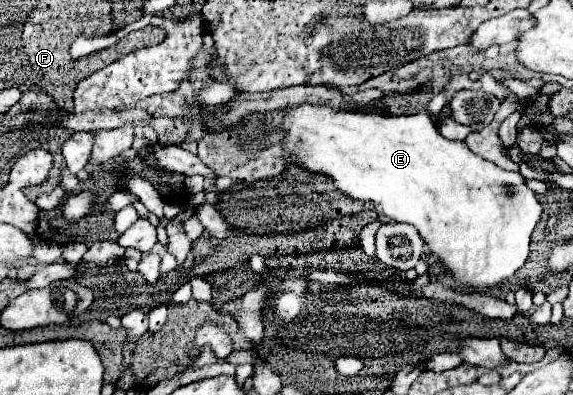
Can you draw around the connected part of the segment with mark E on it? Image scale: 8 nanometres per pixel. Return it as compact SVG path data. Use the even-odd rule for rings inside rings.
M305 103L287 107L281 127L287 131L283 155L291 163L299 163L313 173L329 175L345 195L373 201L389 219L413 225L431 255L443 263L445 273L467 287L469 293L481 293L483 289L501 285L527 261L529 239L541 219L539 195L527 187L521 173L497 167L489 159L473 153L463 141L445 139L425 111L415 115L377 115Z

